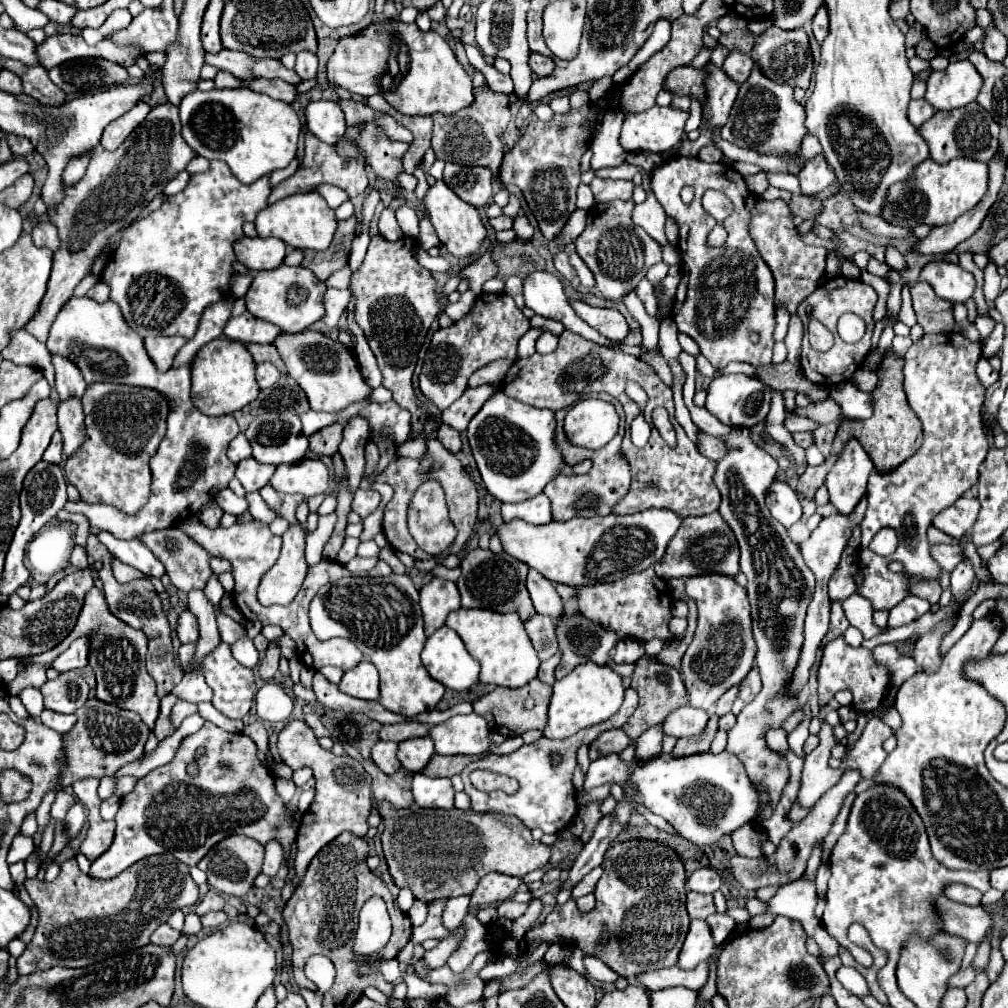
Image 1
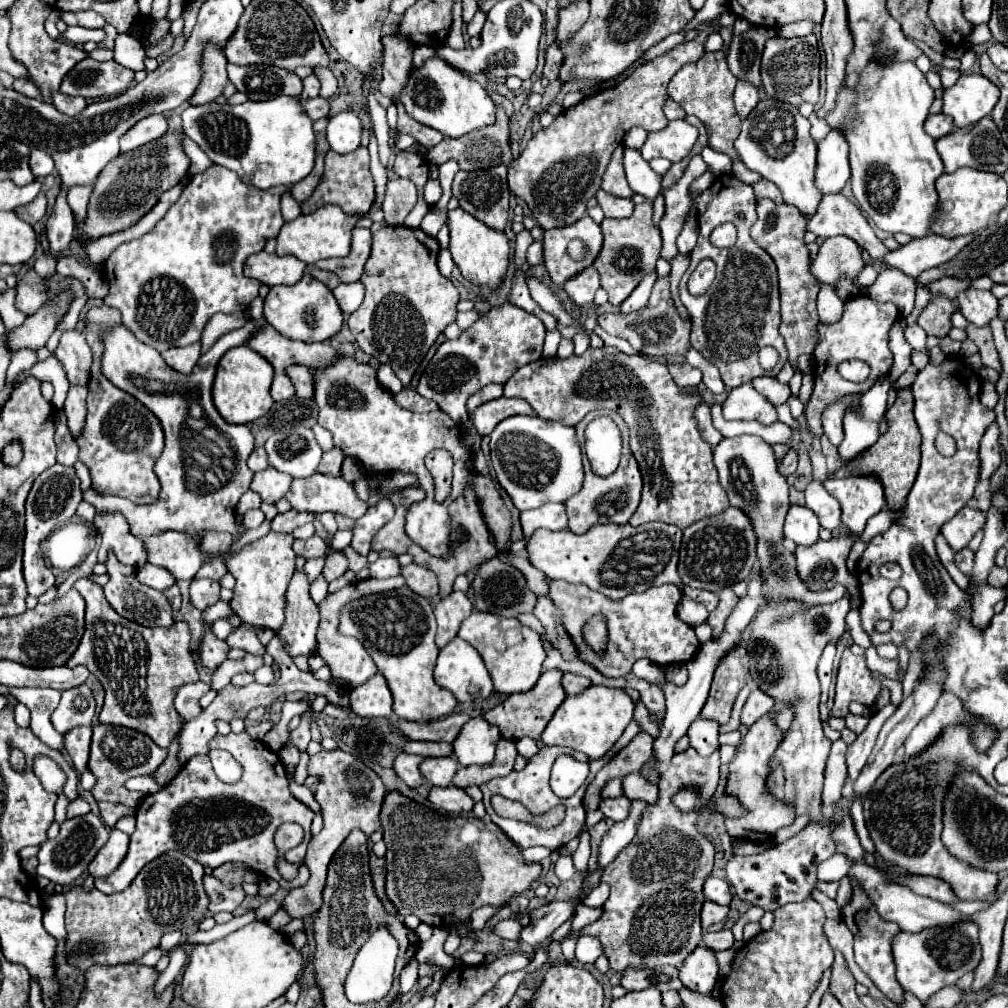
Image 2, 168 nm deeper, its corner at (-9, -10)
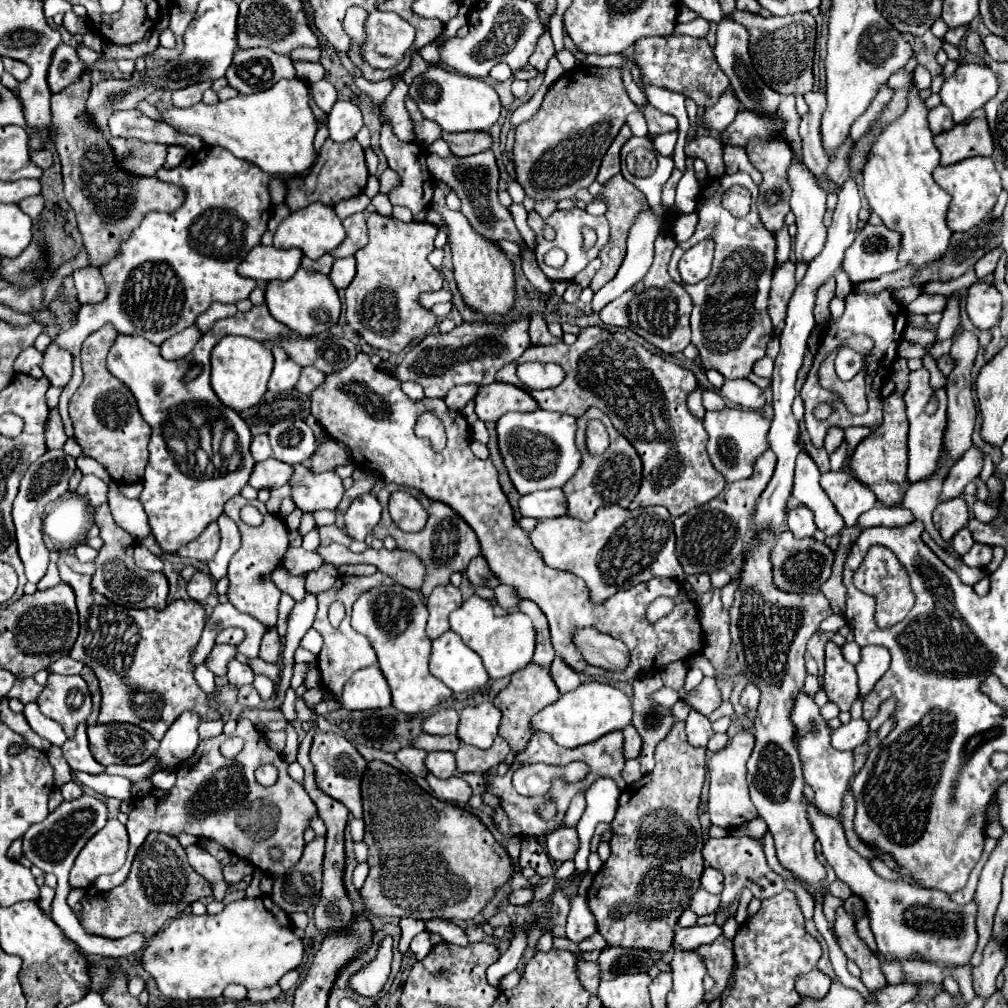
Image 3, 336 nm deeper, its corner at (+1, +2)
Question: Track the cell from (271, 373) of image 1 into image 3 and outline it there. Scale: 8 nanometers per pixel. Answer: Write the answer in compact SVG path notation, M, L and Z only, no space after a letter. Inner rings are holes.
M272 347L272 355L274 355L274 373L268 381L268 391L290 391L290 389L294 389L302 367L296 365L288 357L288 351L282 347Z

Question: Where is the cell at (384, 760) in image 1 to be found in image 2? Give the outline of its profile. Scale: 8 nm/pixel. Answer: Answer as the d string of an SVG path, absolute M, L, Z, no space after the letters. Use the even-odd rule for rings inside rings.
M400 753L394 761L394 771L396 775L412 789L420 787L422 785L422 775L418 773L418 763L422 761L422 757L418 755L406 755L406 753Z

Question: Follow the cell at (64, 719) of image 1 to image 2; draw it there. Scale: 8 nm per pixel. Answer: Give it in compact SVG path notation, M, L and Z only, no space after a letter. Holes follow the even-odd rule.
M78 727L72 729L70 733L64 733L64 749L78 773L84 773L88 769L90 737L92 737L92 727Z

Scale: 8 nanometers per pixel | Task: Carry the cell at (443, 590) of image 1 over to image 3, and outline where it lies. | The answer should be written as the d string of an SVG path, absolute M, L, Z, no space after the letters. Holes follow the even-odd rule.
M446 585L446 587L436 587L432 591L432 595L426 599L426 607L430 611L430 619L426 625L426 635L430 639L436 639L440 635L444 635L450 625L448 625L448 615L458 609L462 605L462 597L460 597L460 589L454 585Z

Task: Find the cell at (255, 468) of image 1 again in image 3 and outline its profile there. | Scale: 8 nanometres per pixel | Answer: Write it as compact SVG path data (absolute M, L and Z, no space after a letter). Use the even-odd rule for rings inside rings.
M270 457L270 459L262 461L262 463L256 463L256 467L252 471L252 477L250 477L250 485L254 489L282 487L284 483L290 481L292 473L294 473L294 467L292 465Z

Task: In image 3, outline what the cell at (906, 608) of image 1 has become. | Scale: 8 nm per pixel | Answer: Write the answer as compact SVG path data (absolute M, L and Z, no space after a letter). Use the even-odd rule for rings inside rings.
M864 719L858 721L850 721L846 725L840 725L834 733L832 733L832 745L840 751L852 751L858 745L862 745L868 737L868 723Z

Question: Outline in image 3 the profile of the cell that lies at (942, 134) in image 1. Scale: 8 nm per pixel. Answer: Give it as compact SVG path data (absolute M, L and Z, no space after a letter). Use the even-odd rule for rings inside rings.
M978 109L968 121L958 123L954 129L936 135L934 143L940 149L942 165L954 165L976 155L988 157L994 151L992 135L982 109Z

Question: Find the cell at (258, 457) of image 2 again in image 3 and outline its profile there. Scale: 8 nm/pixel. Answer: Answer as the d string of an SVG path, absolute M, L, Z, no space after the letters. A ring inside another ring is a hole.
M266 435L254 437L250 451L252 451L252 457L254 457L256 461L264 461L264 459L272 457L272 447L270 447L270 441L268 441Z

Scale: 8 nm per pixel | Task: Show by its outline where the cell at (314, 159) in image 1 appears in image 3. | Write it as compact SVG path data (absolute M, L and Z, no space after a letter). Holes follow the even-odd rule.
M326 139L326 143L320 149L318 161L312 167L312 171L306 177L292 177L286 179L286 199L284 205L294 213L298 209L304 209L316 201L324 205L336 205L342 199L350 199L354 195L360 195L368 181L368 169L364 161L364 149L356 139L350 139L346 143L334 143L332 139Z

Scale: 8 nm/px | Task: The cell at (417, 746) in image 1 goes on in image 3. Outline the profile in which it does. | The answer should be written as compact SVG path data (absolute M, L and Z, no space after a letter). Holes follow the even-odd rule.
M432 751L432 753L428 753L426 767L438 779L448 779L448 777L458 773L456 757L454 757L454 753L448 753L448 751Z

